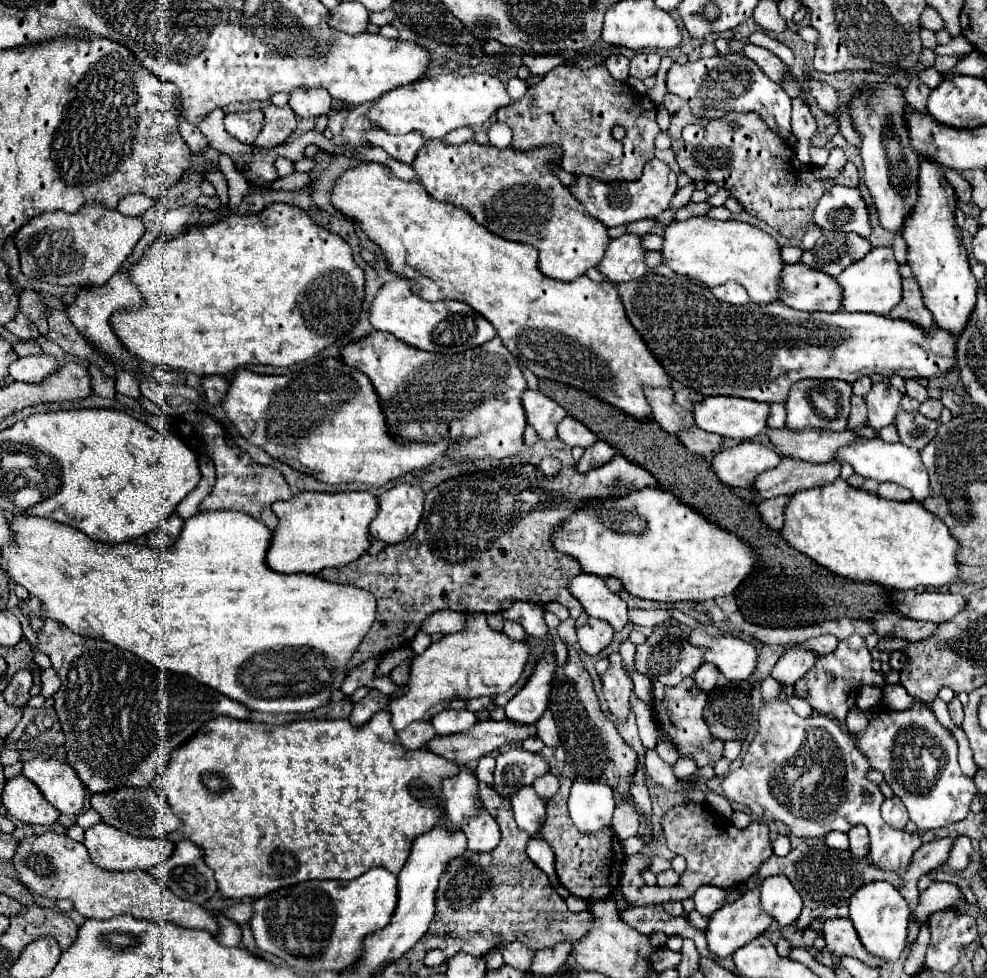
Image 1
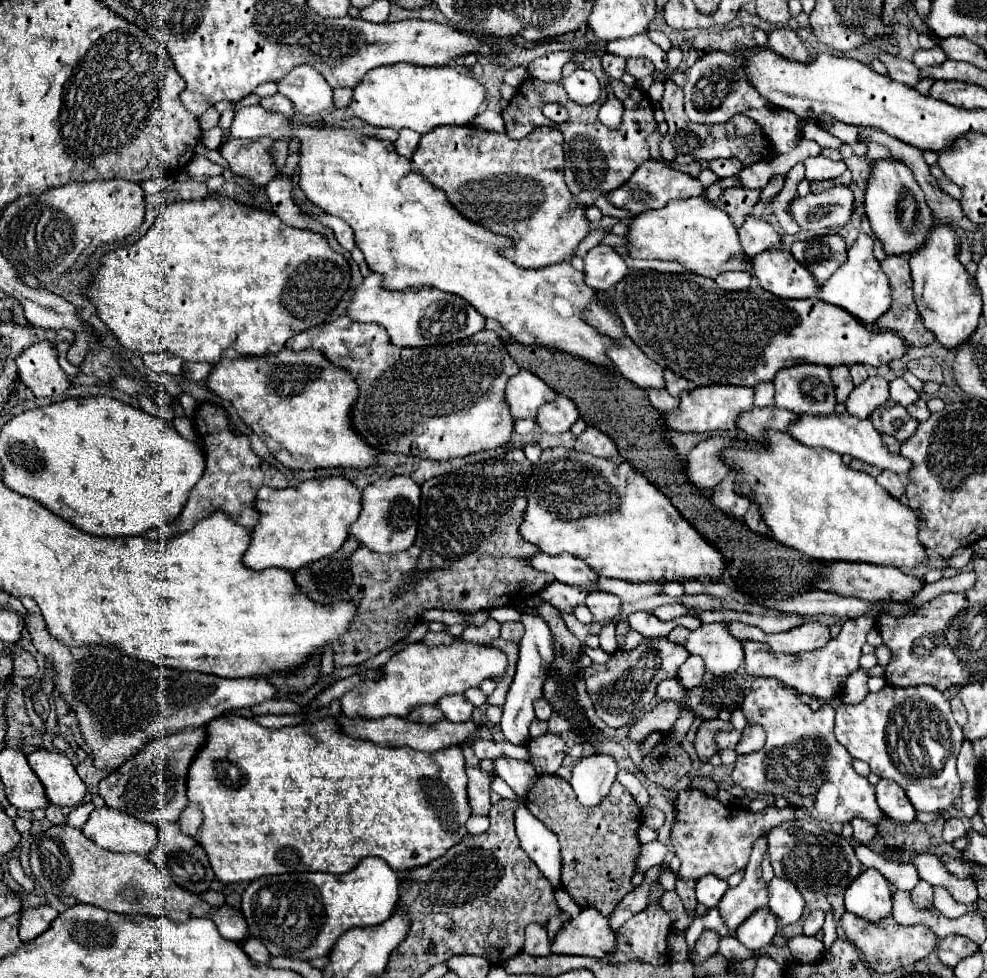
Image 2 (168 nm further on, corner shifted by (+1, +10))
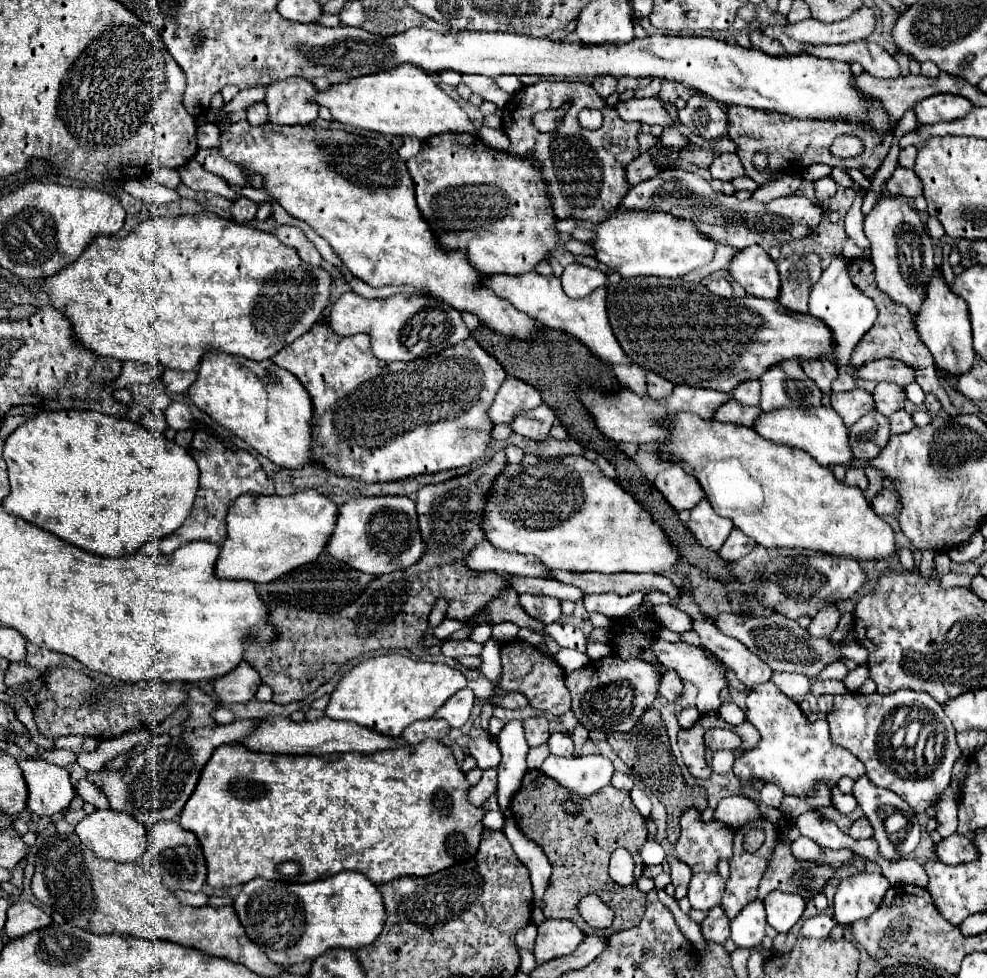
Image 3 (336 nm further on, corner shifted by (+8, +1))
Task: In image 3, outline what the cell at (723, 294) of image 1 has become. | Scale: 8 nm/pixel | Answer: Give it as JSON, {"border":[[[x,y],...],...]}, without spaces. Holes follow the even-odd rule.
{"border":[[[714,279],[714,281],[710,281],[708,285],[706,285],[714,295],[718,295],[718,297],[726,297],[726,299],[730,299],[732,295],[734,295],[734,291],[732,291],[732,285],[726,281],[726,279]]]}

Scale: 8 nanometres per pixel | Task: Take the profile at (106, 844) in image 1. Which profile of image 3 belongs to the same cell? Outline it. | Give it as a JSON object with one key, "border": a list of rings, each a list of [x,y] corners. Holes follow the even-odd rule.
{"border":[[[96,809],[94,813],[86,815],[78,825],[76,825],[76,835],[80,841],[96,853],[100,859],[112,859],[118,863],[140,863],[142,853],[148,847],[148,833],[142,823],[134,821],[128,813],[116,813],[112,809]]]}

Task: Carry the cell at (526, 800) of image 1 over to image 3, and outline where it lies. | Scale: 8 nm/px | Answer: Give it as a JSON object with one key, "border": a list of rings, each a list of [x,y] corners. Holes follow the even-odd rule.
{"border":[[[470,739],[468,753],[478,761],[480,769],[498,767],[500,763],[500,749],[494,739]]]}

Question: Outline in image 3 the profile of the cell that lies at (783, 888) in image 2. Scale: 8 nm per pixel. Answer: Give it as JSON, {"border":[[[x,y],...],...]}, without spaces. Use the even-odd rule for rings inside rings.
{"border":[[[768,893],[764,899],[768,925],[772,925],[778,933],[788,933],[792,925],[800,919],[804,911],[804,899],[792,893]]]}

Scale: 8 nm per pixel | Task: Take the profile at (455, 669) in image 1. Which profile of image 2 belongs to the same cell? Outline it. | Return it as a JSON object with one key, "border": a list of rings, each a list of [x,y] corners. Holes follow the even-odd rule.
{"border":[[[463,640],[433,648],[423,642],[407,644],[403,650],[395,652],[387,664],[383,664],[381,678],[365,680],[359,692],[349,690],[341,696],[339,702],[343,714],[349,718],[405,718],[413,708],[419,708],[421,704],[437,704],[437,700],[447,694],[463,694],[465,690],[479,686],[487,678],[497,678],[505,670],[505,666],[507,656],[503,652],[481,644],[469,644]]]}

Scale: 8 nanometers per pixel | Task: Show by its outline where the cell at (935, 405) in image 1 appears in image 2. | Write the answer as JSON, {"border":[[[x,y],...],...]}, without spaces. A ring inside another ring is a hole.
{"border":[[[917,400],[915,404],[911,404],[911,406],[907,406],[907,412],[911,414],[911,418],[915,418],[917,422],[925,422],[925,418],[929,418],[931,416],[931,412],[929,412],[929,408],[927,408],[927,404],[925,404],[925,400]]]}

